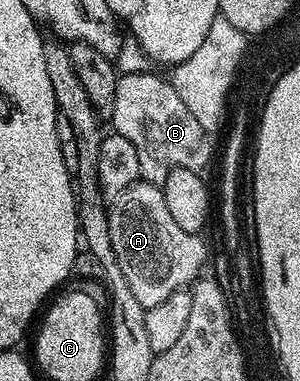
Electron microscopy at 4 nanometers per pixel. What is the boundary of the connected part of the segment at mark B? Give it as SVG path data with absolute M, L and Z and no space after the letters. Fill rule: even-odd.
M125 74L116 84L116 100L112 115L113 133L124 136L124 140L136 148L140 160L140 178L159 188L174 170L205 171L210 162L211 135L188 112L184 100L176 96L176 88L165 77L158 74Z

